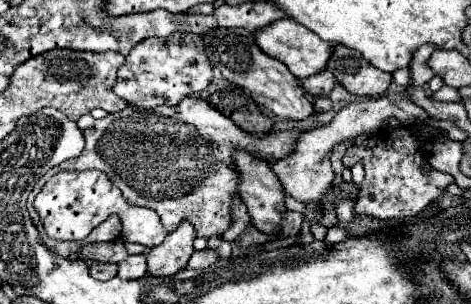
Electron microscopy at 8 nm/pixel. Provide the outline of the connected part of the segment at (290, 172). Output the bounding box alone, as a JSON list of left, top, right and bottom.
[272,93,428,203]

